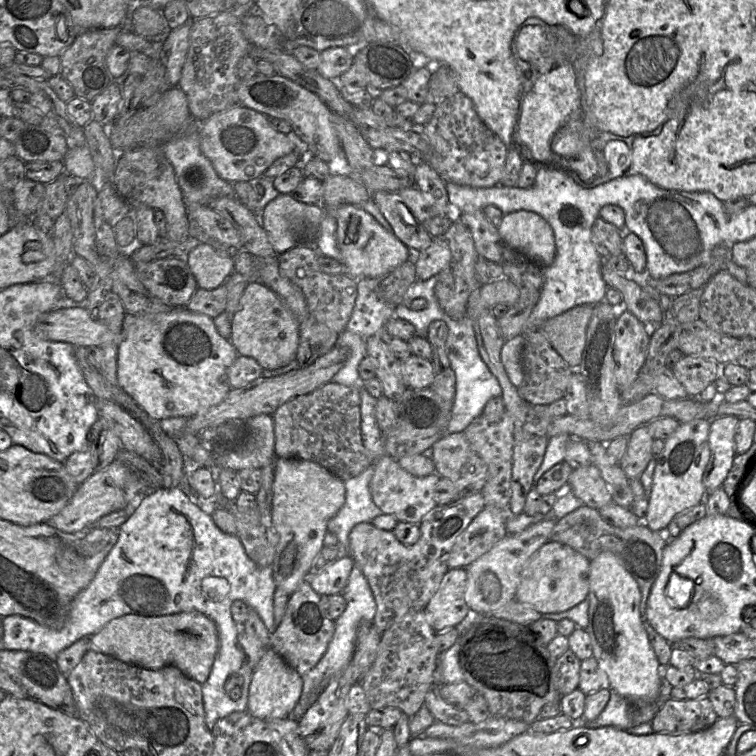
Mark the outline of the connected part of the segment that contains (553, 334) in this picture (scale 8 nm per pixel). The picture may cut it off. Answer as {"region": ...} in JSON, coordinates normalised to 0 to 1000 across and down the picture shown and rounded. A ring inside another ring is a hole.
{"region":[[[783,402],[762,405],[722,423],[714,433],[733,462],[758,489],[765,487],[770,476],[784,409]]]}

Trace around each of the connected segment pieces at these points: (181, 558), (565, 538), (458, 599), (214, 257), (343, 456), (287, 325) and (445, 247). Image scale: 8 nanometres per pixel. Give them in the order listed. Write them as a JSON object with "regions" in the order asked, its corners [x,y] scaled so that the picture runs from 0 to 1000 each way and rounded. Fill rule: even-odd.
{"regions":[[[[238,644],[197,649],[183,660],[176,680],[157,697],[156,714],[132,747],[123,767],[98,791],[86,828],[79,833],[71,833],[37,816],[8,815],[4,817],[4,858],[56,864],[73,873],[81,861],[101,848],[123,841],[140,825],[164,813],[210,816],[261,808],[283,821],[290,845],[290,858],[278,893],[274,901],[266,905],[272,960],[279,968],[290,951],[307,942],[325,940],[328,919],[321,919],[321,905],[315,926],[306,926],[296,913],[298,901],[306,893],[315,892],[323,877],[323,866],[315,856],[317,828],[308,820],[304,804],[307,796],[320,794],[329,806],[341,811],[358,839],[364,835],[361,792],[365,772],[360,747],[344,750],[337,746],[325,733],[320,717],[312,708],[299,706],[286,696],[279,676],[265,672]]],[[[769,669],[735,690],[726,714],[751,721],[779,741],[786,739],[800,729],[815,734],[845,775],[848,783],[847,812],[849,821],[856,821],[857,790],[862,774],[873,758],[877,728],[882,721],[877,713],[877,705],[866,704],[849,692],[829,698],[813,697],[804,693],[790,673]]],[[[615,751],[594,753],[578,782],[562,803],[567,825],[577,837],[599,829],[611,829],[619,820],[616,796],[618,757]]],[[[270,321],[249,336],[247,348],[262,381],[267,382],[286,382],[310,361],[310,339],[292,336]]],[[[437,504],[411,520],[376,533],[360,548],[364,602],[417,611],[456,636],[480,624],[491,610],[478,574],[478,526],[472,515]]],[[[331,373],[306,422],[306,448],[316,470],[336,474],[351,489],[362,489],[390,476],[396,456],[397,425],[354,378]]],[[[591,313],[574,315],[562,331],[548,337],[550,364],[554,370],[566,370],[587,357],[598,345],[598,332]]]]}

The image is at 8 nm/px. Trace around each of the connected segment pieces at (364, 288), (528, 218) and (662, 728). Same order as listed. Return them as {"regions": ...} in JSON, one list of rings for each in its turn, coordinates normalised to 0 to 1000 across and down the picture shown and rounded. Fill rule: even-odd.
{"regions":[[[[503,368],[472,370],[474,392],[458,435],[480,448],[504,440],[511,427],[522,418],[522,406],[504,398],[497,389]]],[[[687,278],[668,283],[659,300],[667,321],[720,353],[726,353],[735,336],[733,306],[728,296],[712,282]]],[[[937,922],[882,925],[861,954],[865,968],[903,971],[929,967],[944,958],[950,946]]]]}

